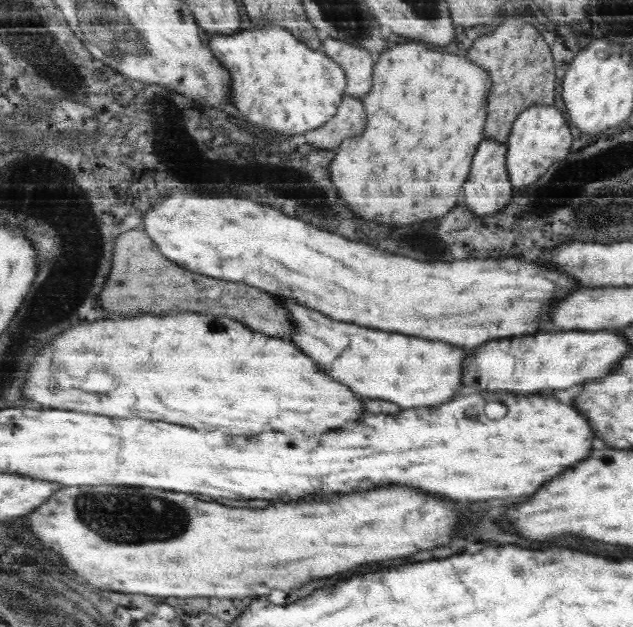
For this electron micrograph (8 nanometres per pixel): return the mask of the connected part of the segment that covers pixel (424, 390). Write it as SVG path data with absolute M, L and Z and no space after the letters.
M279 295L275 297L288 309L288 314L293 320L293 333L288 339L300 347L304 354L309 355L324 374L339 379L346 386L350 386L350 390L356 390L364 397L394 402L402 408L416 408L443 405L450 398L454 398L458 390L462 390L462 362L465 362L466 366L467 360L464 348L454 348L451 343L444 344L440 340L340 322L339 319L324 315L322 311L302 306L291 298Z

